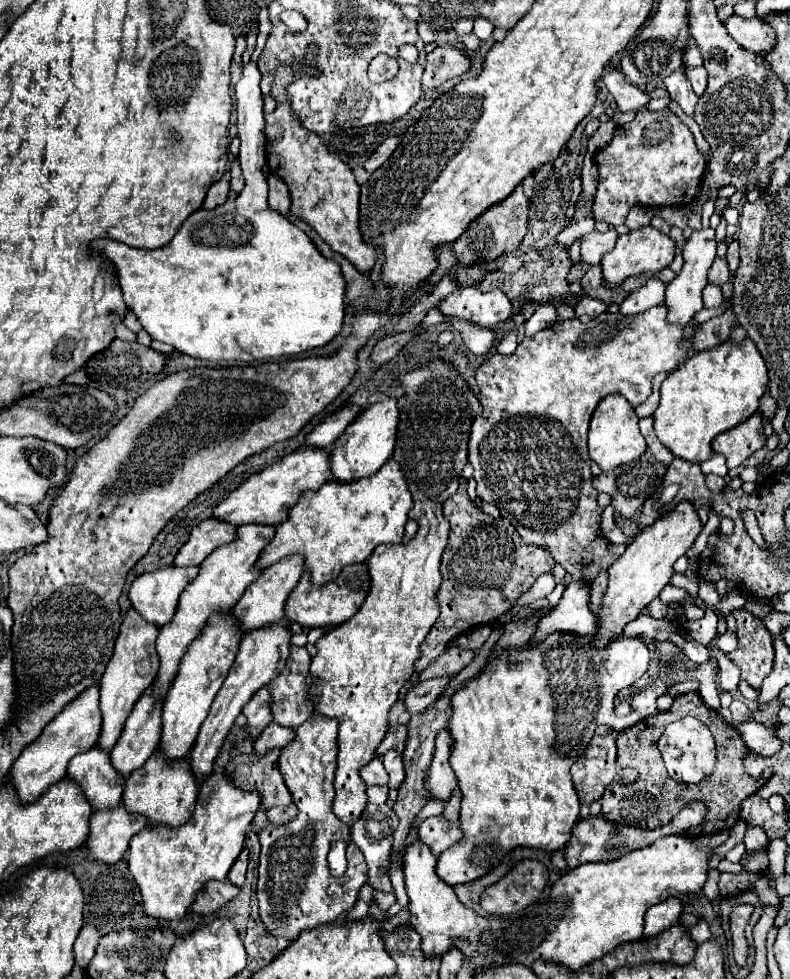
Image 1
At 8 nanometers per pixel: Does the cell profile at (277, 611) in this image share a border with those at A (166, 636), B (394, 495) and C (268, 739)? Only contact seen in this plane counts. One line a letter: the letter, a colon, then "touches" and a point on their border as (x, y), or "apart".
A: touches (245, 589)
B: touches (287, 556)
C: apart

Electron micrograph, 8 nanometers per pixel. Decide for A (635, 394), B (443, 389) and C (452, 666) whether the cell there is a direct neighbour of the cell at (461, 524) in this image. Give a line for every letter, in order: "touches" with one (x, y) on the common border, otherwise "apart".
A: touches (528, 543)
B: touches (440, 572)
C: touches (435, 658)

